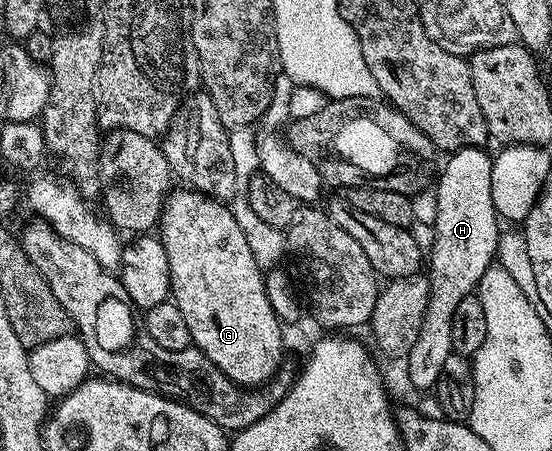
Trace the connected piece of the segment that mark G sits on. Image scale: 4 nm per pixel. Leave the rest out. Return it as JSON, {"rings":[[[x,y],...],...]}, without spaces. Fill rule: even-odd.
{"rings":[[[186,186],[180,189],[168,195],[157,225],[171,271],[170,295],[185,317],[185,326],[189,326],[192,345],[200,348],[233,383],[248,390],[258,389],[280,371],[285,330],[270,305],[264,269],[257,266],[257,258],[253,258],[245,234],[241,234],[241,226],[237,226],[235,213],[226,203],[202,196]]]}

